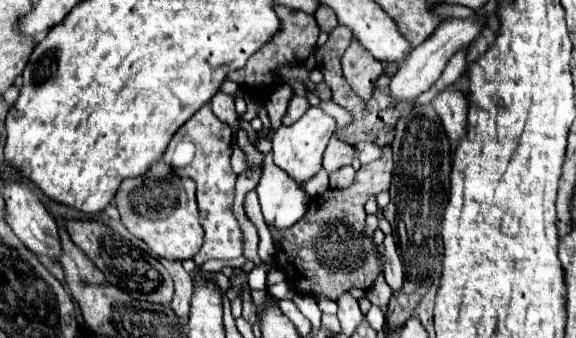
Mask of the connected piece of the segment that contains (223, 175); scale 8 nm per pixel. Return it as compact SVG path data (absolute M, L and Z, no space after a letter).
M209 103L203 105L171 139L163 161L171 165L171 155L175 151L175 145L183 139L189 139L195 145L195 157L193 161L183 167L175 169L179 175L191 177L197 183L197 207L201 215L201 227L205 231L205 241L199 249L199 253L193 257L197 265L203 265L209 259L235 259L243 255L243 233L239 229L237 219L233 217L233 195L235 195L235 179L237 175L231 171L229 157L231 157L231 129L223 121L219 121Z

